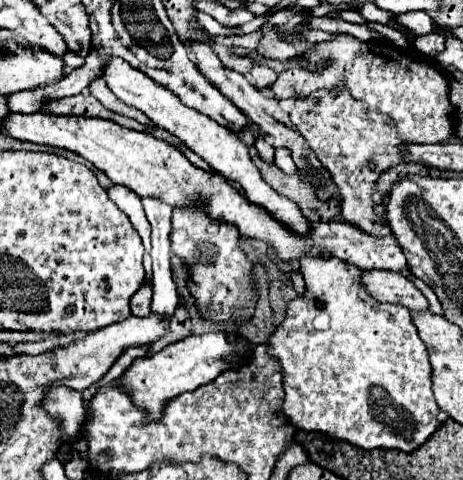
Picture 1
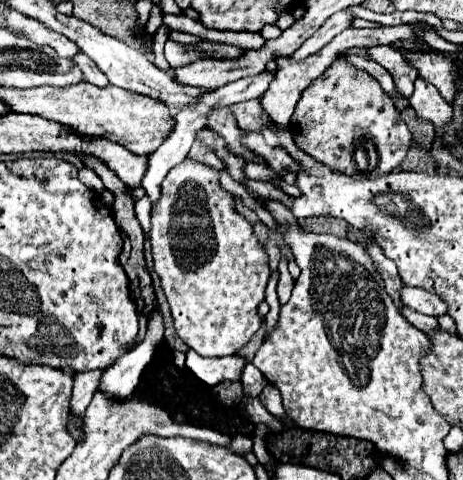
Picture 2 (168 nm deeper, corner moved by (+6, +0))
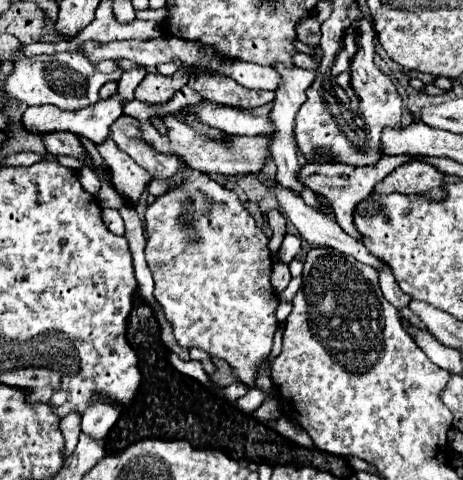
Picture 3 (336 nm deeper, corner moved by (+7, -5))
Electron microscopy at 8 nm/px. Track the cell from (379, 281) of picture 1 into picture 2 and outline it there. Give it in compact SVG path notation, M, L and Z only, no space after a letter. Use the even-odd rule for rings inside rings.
M403 285L401 301L407 307L411 307L413 311L423 313L423 315L431 315L431 317L447 315L447 307L437 295L433 295L429 291L423 291L423 289L417 289L417 287L405 287Z

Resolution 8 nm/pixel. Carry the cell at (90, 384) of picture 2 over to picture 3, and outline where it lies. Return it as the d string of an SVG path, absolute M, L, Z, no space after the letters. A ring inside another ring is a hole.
M70 412L60 420L60 430L62 430L62 434L66 434L66 454L72 454L78 444L80 420L82 420L82 416L78 412Z

